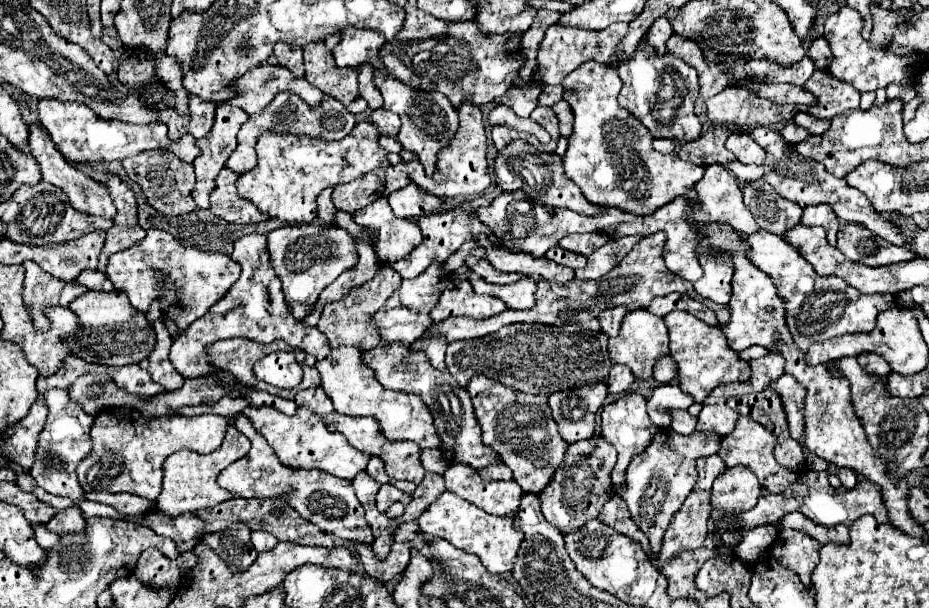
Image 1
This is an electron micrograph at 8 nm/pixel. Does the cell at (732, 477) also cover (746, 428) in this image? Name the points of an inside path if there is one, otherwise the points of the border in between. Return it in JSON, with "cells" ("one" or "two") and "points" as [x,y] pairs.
{"cells":"two","points":[[727,468],[734,468],[740,465],[749,468],[759,479],[763,490]]}

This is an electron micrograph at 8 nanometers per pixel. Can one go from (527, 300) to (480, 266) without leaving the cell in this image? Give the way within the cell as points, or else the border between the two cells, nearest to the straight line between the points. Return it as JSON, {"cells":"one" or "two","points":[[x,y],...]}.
{"cells":"two","points":[[470,273],[475,273],[477,276],[480,276],[480,279],[485,280],[489,284],[500,285],[514,284],[524,277]]}

